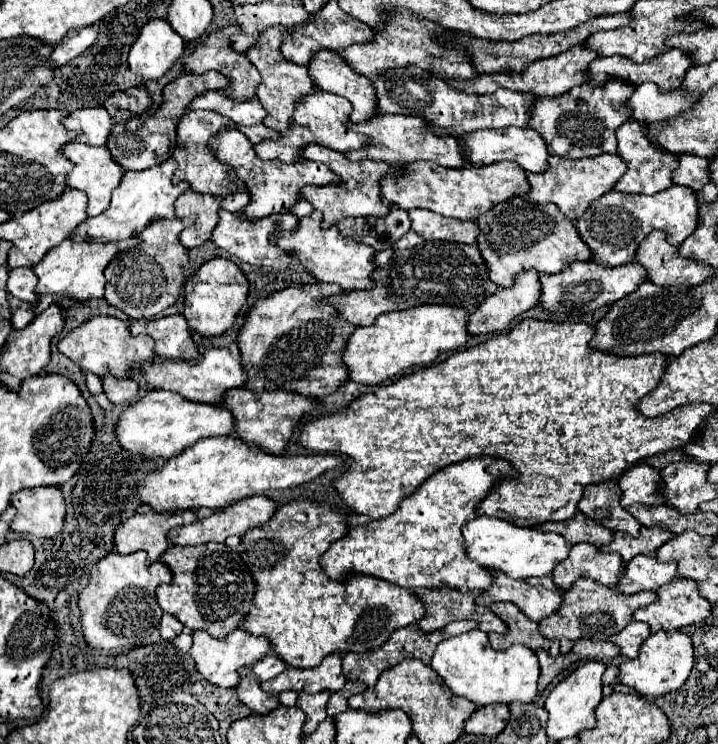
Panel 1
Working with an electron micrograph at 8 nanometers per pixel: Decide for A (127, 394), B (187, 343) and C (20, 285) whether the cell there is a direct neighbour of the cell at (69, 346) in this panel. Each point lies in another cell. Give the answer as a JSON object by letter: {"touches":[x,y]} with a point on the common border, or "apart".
{"A":{"touches":[115,376]},"B":{"touches":[147,335]},"C":"apart"}

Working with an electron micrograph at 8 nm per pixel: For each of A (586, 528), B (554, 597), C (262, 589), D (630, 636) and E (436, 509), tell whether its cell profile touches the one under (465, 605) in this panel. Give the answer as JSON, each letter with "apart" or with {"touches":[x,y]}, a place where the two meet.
{"A":"apart","B":{"touches":[481,604]},"C":{"touches":[422,604]},"D":"apart","E":{"touches":[447,587]}}

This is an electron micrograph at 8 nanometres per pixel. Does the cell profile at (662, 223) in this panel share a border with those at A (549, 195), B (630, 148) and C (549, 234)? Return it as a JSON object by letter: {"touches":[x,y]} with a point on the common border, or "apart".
{"A":{"touches":[593,201]},"B":{"touches":[642,193]},"C":{"touches":[583,239]}}

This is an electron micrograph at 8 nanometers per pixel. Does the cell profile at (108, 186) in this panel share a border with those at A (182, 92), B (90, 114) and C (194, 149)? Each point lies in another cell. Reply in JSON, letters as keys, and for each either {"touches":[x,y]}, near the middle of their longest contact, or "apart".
{"A":{"touches":[113,158]},"B":{"touches":[89,144]},"C":"apart"}

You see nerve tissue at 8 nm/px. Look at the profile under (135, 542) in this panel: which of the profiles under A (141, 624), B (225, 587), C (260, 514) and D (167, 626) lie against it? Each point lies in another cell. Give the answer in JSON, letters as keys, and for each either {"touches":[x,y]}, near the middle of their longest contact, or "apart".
{"A":{"touches":[137,551]},"B":{"touches":[164,551]},"C":{"touches":[177,526]},"D":"apart"}

